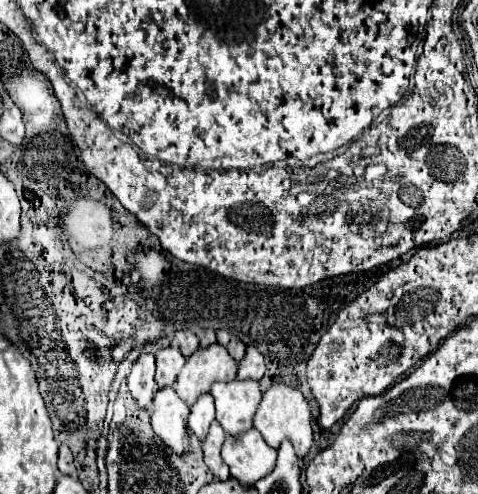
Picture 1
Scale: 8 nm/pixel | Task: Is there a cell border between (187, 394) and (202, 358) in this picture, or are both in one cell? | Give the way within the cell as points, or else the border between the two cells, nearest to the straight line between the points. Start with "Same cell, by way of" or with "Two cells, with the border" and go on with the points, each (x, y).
Same cell, by way of (194, 376)

